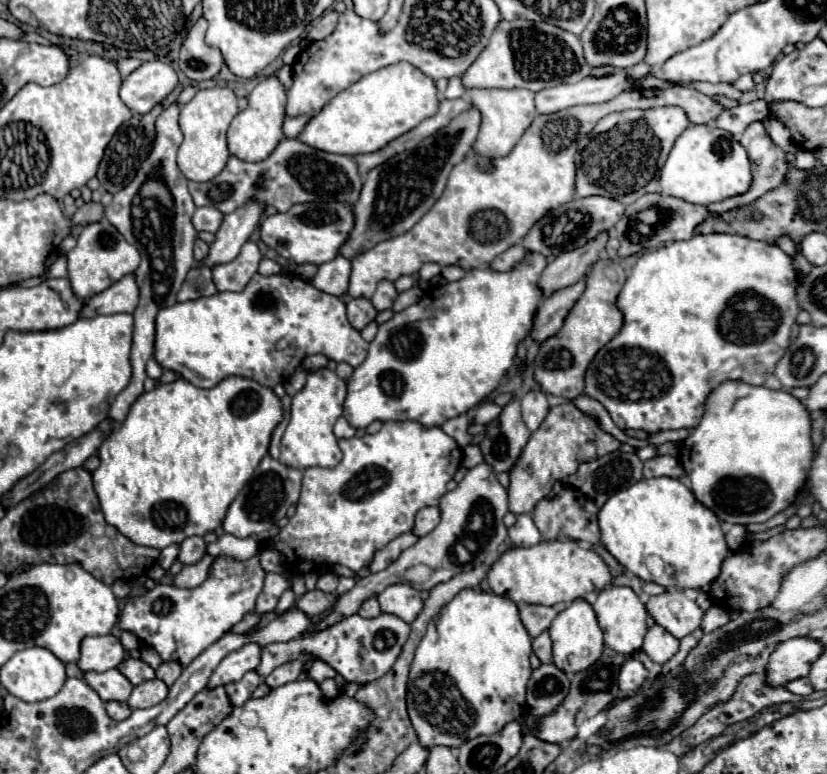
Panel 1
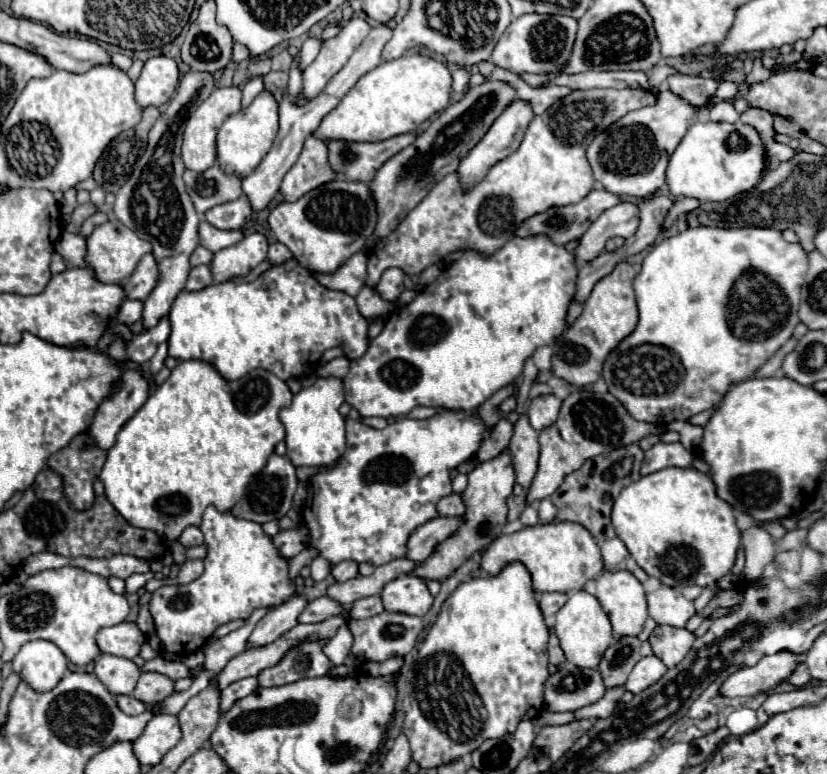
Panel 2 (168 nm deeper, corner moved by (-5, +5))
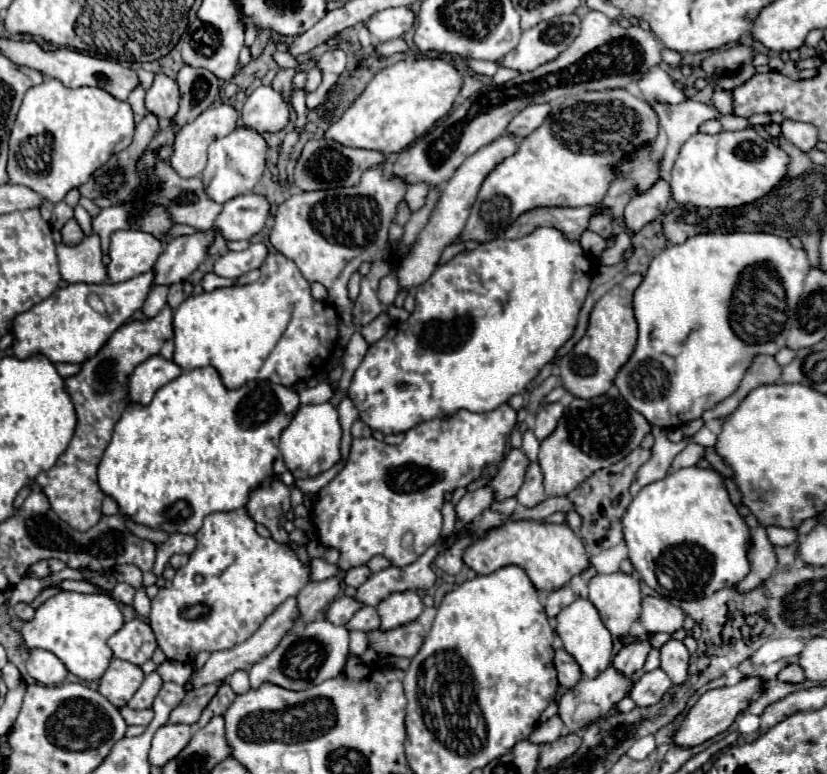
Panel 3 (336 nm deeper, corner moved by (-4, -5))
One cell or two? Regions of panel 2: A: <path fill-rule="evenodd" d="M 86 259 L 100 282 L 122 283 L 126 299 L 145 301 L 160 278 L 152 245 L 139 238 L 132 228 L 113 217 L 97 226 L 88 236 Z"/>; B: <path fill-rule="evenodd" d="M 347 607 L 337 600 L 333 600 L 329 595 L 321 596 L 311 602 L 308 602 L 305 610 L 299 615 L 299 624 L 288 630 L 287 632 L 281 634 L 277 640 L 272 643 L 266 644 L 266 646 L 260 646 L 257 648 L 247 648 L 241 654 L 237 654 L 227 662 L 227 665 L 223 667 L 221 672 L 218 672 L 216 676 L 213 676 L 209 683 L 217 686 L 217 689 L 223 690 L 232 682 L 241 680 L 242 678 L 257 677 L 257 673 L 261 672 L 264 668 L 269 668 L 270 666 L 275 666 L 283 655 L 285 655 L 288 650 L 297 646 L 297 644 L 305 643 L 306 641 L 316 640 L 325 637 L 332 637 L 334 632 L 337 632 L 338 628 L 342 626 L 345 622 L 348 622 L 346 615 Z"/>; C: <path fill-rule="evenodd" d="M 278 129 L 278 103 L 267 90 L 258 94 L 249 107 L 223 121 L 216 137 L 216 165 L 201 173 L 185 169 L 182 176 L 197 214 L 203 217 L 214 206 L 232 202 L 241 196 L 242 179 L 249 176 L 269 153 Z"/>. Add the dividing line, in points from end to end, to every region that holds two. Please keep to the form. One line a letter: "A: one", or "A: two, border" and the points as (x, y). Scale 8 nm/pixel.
A: two, border (151, 252), (148, 251), (138, 261), (132, 272), (121, 282)
B: two, border (345, 613), (332, 615), (315, 623), (300, 623)
C: two, border (216, 165), (228, 175), (235, 175), (241, 179)

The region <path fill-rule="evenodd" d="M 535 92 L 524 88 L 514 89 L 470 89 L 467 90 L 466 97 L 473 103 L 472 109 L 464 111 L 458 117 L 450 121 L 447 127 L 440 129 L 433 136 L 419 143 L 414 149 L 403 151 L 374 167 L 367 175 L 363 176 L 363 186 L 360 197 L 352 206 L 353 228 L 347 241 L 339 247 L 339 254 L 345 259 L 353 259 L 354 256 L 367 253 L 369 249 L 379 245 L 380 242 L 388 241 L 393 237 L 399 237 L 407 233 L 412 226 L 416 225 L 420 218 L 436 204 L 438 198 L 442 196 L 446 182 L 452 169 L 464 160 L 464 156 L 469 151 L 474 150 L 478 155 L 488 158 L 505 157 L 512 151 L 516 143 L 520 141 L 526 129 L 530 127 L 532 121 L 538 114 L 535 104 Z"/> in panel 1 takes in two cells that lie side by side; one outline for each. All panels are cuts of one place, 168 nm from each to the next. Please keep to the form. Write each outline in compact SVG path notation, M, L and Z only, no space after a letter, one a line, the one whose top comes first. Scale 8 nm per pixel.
M524 88L514 89L470 89L466 97L480 111L481 125L473 150L488 158L505 157L520 141L526 129L538 114L535 92Z
M472 106L414 149L399 153L363 176L360 197L352 206L353 228L347 241L339 247L339 254L351 260L380 242L404 235L412 229L442 196L452 169L473 150L480 125L480 111Z

